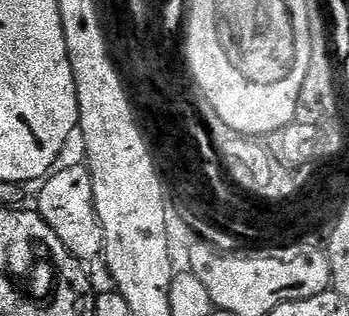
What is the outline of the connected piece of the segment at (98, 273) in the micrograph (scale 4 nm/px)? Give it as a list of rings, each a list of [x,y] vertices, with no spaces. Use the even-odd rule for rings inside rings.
[[[82,162],[61,168],[51,171],[50,175],[41,181],[42,189],[38,192],[36,211],[44,218],[44,222],[48,222],[48,226],[52,226],[56,238],[60,238],[60,242],[64,242],[69,252],[88,269],[91,289],[95,293],[115,291],[114,279],[110,277],[110,271],[106,269],[103,259],[102,227],[94,205],[90,170]]]

